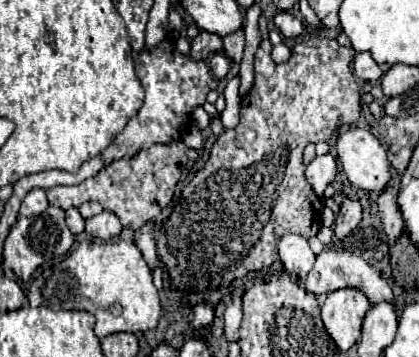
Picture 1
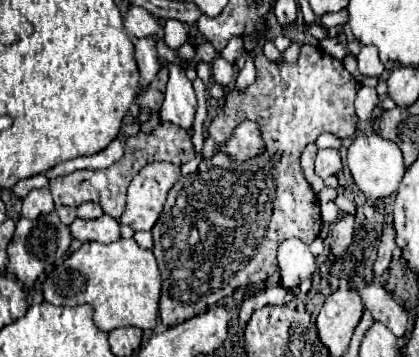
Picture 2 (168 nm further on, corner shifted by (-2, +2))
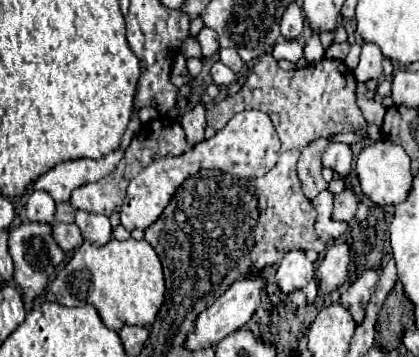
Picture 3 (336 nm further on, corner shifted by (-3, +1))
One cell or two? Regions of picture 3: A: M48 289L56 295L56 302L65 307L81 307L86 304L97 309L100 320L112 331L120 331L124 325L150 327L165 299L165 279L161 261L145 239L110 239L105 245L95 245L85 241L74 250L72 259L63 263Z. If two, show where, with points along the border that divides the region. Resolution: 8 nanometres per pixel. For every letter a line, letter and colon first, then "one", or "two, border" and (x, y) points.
A: one

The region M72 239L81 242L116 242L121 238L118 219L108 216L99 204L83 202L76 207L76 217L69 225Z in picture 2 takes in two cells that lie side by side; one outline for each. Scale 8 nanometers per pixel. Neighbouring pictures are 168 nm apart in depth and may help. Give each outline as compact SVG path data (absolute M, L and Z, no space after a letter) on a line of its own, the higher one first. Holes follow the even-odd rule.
M83 202L79 207L76 207L76 217L83 220L95 220L103 216L103 213L101 206L94 202Z
M103 213L103 216L95 220L83 220L75 217L73 223L69 225L69 233L72 239L81 242L116 242L121 238L120 225L118 219Z

